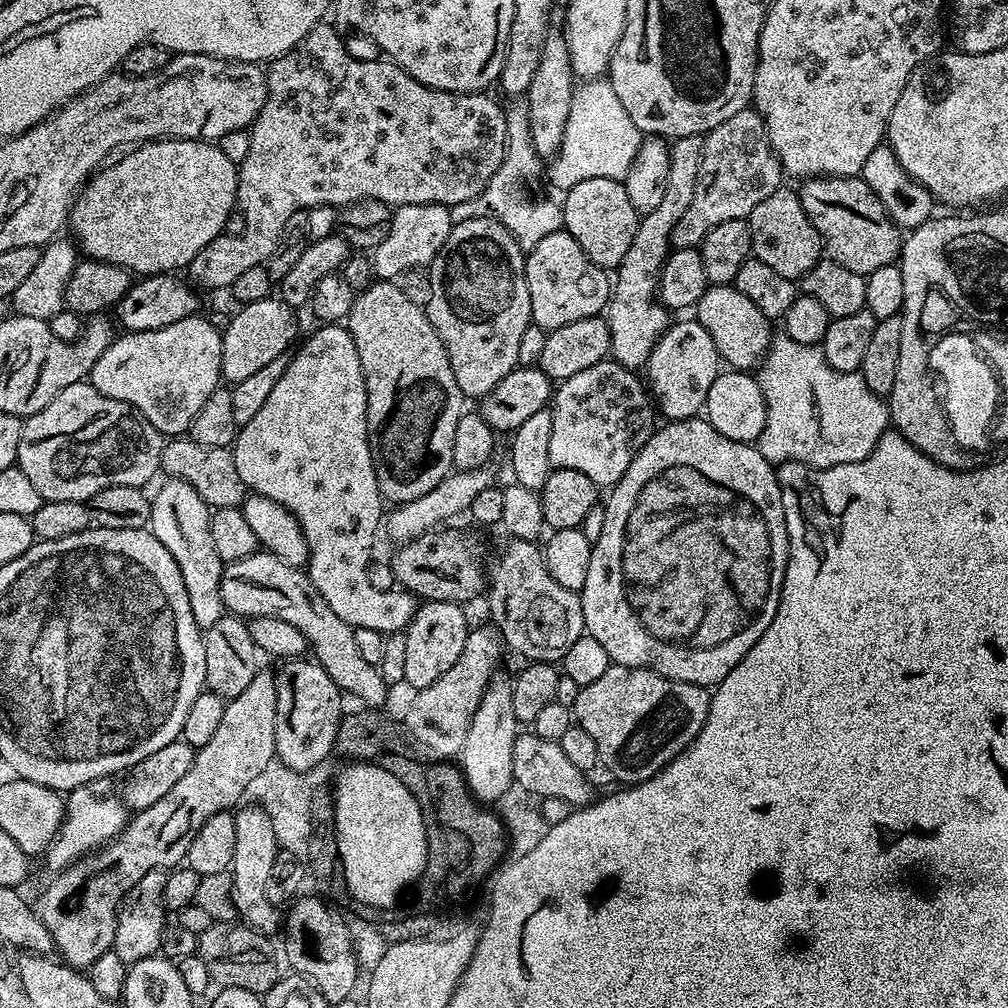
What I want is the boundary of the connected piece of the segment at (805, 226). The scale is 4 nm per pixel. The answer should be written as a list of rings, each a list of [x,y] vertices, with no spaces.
[[[787,186],[777,188],[770,198],[762,198],[758,206],[746,218],[750,230],[752,256],[766,262],[782,278],[799,281],[822,258],[822,241],[818,230],[810,222],[806,210],[802,210],[802,202],[795,191]]]

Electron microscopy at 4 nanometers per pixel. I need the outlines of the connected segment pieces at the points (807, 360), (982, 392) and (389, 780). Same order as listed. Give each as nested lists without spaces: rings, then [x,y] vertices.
[[[776,334],[768,345],[768,352],[758,365],[756,383],[764,399],[764,429],[760,432],[760,453],[774,466],[785,462],[808,464],[812,468],[833,468],[843,464],[860,464],[876,449],[884,433],[889,431],[888,405],[874,395],[859,372],[839,372],[824,360],[823,347],[794,342],[794,338]]]
[[[946,332],[938,336],[929,348],[928,362],[929,369],[939,380],[945,412],[955,440],[968,451],[982,452],[988,442],[991,443],[991,428],[999,407],[996,373],[978,351],[975,339],[962,332]]]
[[[352,762],[349,765],[349,768],[339,770],[334,780],[338,864],[342,870],[344,867],[344,884],[358,903],[369,904],[372,908],[388,908],[425,873],[428,839],[422,810],[414,794],[410,794],[390,770],[382,770],[380,763]]]

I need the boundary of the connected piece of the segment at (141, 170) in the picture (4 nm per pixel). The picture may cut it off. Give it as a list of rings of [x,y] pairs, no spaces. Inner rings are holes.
[[[149,140],[121,156],[117,164],[101,167],[72,203],[67,227],[72,228],[79,251],[85,257],[122,266],[140,278],[187,269],[198,250],[206,250],[214,238],[222,235],[226,218],[237,207],[238,165],[222,154],[219,143],[206,140]]]

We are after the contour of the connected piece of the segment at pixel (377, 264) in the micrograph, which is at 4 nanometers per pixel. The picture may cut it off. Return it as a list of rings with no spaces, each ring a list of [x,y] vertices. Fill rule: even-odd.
[[[401,204],[392,213],[386,238],[371,253],[373,273],[379,279],[395,281],[403,272],[415,268],[427,269],[428,265],[442,250],[454,223],[453,209],[446,204]]]

